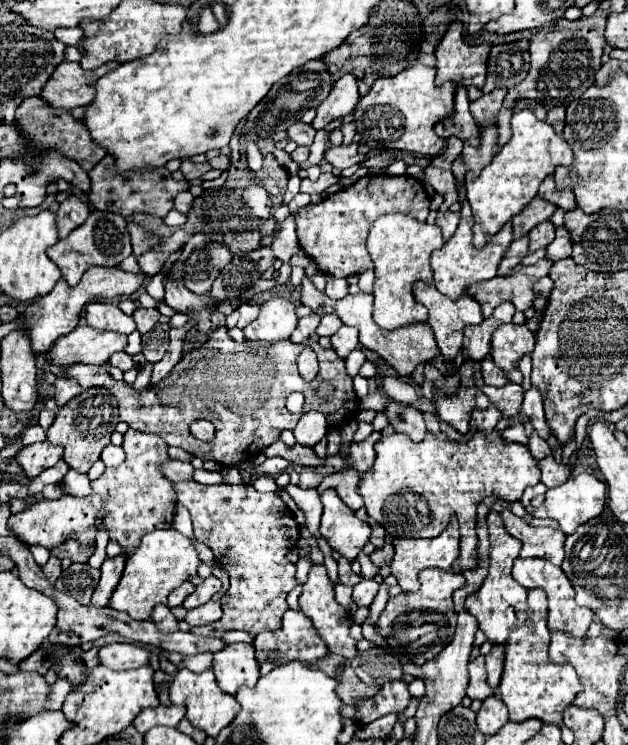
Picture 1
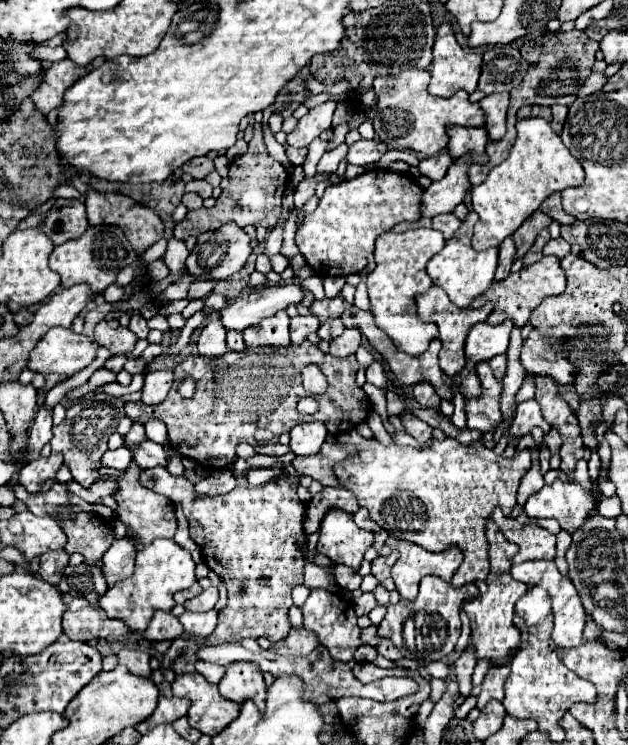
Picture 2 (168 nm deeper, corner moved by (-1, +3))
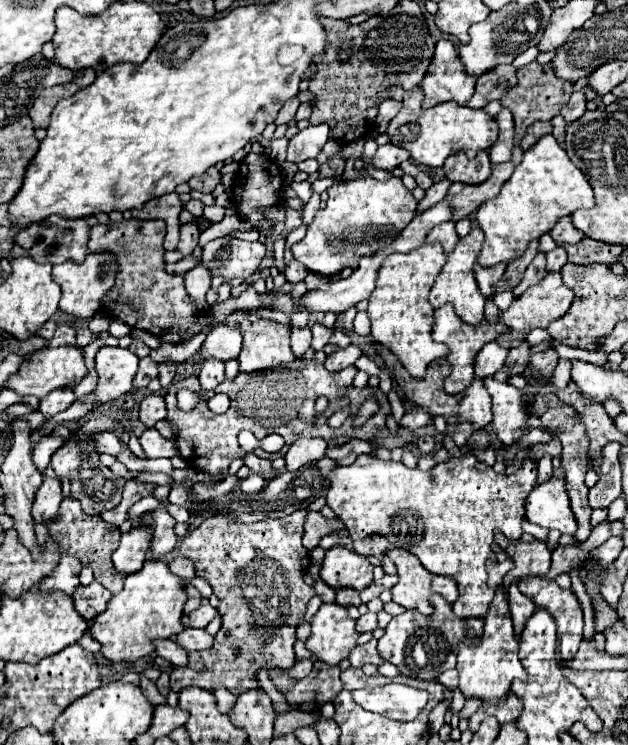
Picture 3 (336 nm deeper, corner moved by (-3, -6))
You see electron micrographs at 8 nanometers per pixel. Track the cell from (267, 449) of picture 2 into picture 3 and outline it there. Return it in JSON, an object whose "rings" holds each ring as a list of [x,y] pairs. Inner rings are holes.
{"rings":[[[246,454],[246,458],[244,458],[244,464],[252,470],[252,472],[256,472],[256,474],[262,474],[262,476],[272,476],[276,470],[274,470],[274,466],[272,466],[272,462],[270,460],[264,460],[264,458],[258,458],[258,456],[254,456],[254,454]]]}

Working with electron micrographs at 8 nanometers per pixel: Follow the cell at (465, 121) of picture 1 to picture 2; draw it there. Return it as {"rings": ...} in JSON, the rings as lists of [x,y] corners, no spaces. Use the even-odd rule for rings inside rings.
{"rings":[[[450,125],[448,129],[450,143],[448,143],[448,153],[452,155],[454,161],[464,155],[472,155],[472,163],[486,163],[486,143],[488,143],[488,133],[482,127],[458,127]]]}

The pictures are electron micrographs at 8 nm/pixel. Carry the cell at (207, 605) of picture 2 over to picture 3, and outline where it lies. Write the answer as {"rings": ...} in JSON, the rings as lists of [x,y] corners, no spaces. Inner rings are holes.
{"rings":[[[202,604],[198,610],[194,610],[192,614],[182,616],[182,624],[184,626],[192,626],[192,628],[206,628],[208,622],[216,616],[216,608],[212,608],[210,604]]]}

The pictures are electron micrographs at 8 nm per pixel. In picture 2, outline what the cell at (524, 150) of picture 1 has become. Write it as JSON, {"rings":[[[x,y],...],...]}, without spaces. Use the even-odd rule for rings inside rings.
{"rings":[[[534,117],[534,119],[522,119],[516,123],[516,143],[508,155],[508,159],[504,163],[500,163],[498,167],[494,167],[488,173],[488,179],[472,189],[472,207],[478,213],[478,223],[474,225],[474,237],[472,237],[472,247],[476,251],[482,249],[490,249],[490,247],[498,247],[506,237],[510,237],[534,211],[540,209],[542,201],[546,197],[550,197],[556,191],[564,191],[566,187],[580,187],[584,183],[584,169],[582,165],[570,155],[570,151],[566,149],[566,145],[562,143],[560,135],[556,135],[550,127],[548,121],[544,121],[542,117]]]}

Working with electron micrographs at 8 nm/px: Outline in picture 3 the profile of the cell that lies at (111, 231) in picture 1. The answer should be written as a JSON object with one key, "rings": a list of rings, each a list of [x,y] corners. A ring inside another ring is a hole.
{"rings":[[[90,252],[86,256],[86,260],[80,264],[66,260],[62,264],[52,266],[52,278],[62,288],[60,310],[64,310],[72,316],[78,316],[78,318],[92,318],[92,316],[100,314],[102,298],[114,286],[116,272],[118,272],[118,262],[116,262],[116,256],[112,252]]]}

